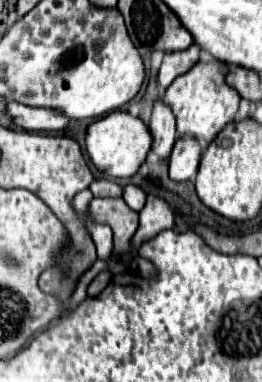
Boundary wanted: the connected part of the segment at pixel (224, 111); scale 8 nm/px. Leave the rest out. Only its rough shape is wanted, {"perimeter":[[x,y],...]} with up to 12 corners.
{"perimeter":[[197,61],[163,101],[179,135],[211,143],[235,119],[227,63]]}

